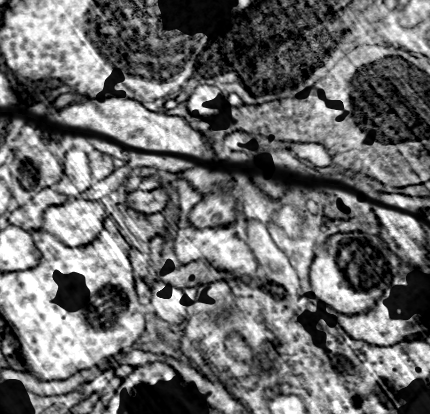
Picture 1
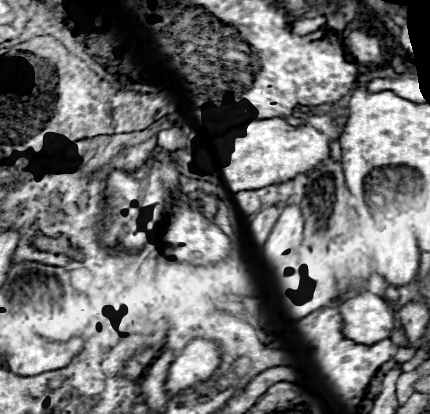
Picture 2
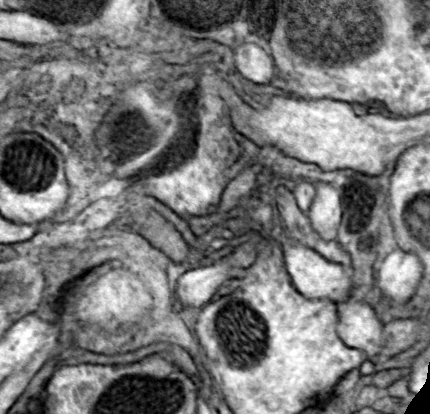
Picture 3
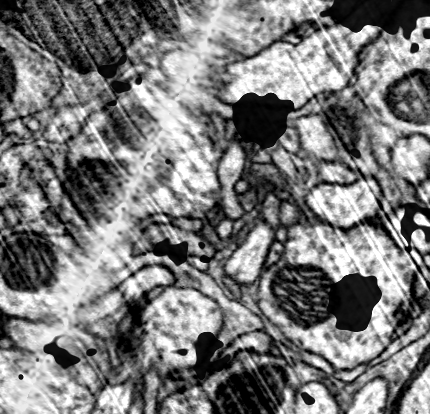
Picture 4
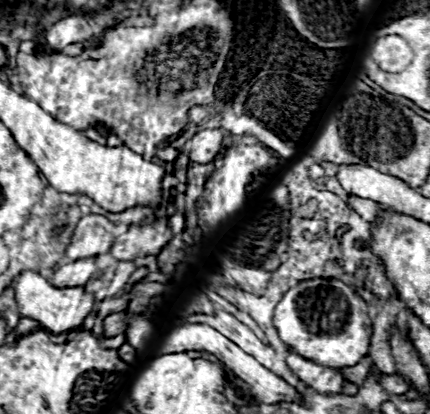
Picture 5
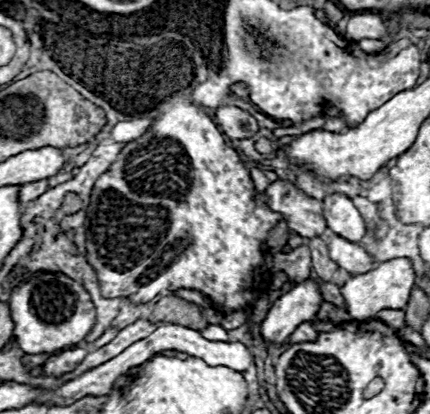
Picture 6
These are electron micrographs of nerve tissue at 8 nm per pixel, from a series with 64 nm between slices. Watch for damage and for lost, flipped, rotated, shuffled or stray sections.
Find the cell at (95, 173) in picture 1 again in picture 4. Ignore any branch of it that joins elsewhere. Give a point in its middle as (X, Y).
(287, 138)

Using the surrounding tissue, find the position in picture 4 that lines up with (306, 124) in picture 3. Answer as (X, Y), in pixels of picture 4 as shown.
(258, 75)

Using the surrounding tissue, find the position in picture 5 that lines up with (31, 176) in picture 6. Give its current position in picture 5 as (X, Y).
(355, 186)

